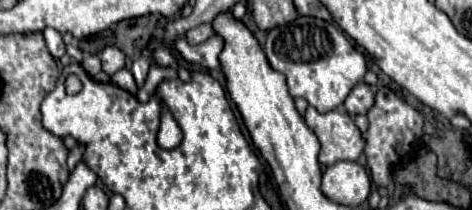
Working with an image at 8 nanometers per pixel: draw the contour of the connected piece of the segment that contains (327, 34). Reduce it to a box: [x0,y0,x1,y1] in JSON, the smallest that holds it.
[264,17,366,113]

